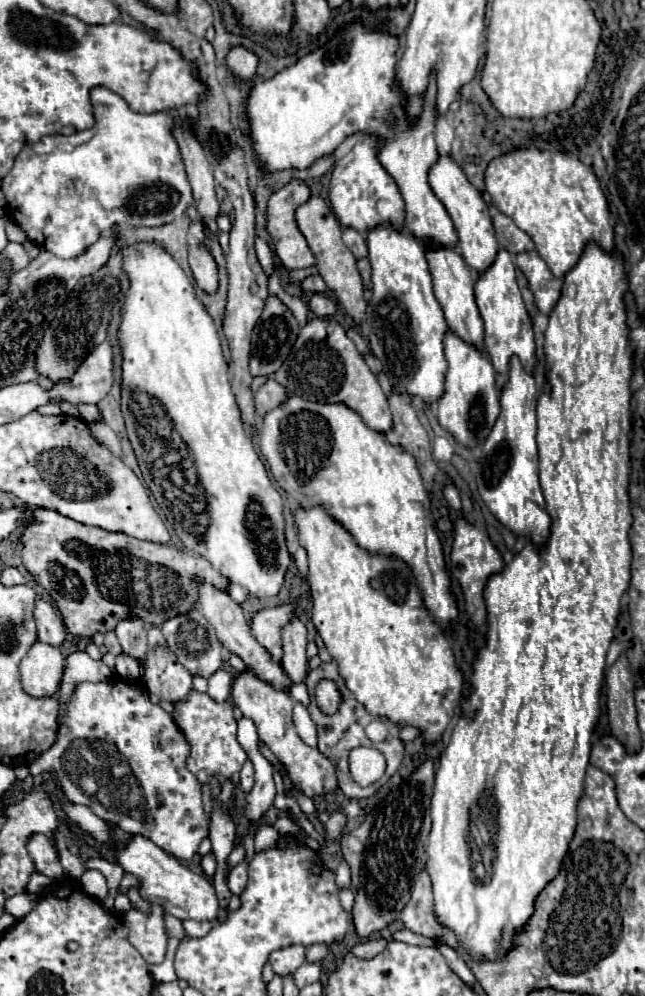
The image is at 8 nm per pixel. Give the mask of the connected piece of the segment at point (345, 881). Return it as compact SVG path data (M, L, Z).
M340 860L338 868L336 868L336 884L338 884L340 890L350 888L350 868L348 868L348 864L344 860Z

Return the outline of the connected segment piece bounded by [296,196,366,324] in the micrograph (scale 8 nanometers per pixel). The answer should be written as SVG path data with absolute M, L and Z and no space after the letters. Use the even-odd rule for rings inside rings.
M312 196L306 204L302 204L296 210L296 222L298 222L300 232L308 240L312 254L316 256L318 274L324 278L328 288L338 296L338 302L352 316L352 320L356 324L360 324L366 316L366 300L362 296L362 278L360 278L358 268L356 268L356 258L352 256L352 252L342 242L340 222L332 214L332 210L326 206L326 202L322 198L316 198L316 196Z

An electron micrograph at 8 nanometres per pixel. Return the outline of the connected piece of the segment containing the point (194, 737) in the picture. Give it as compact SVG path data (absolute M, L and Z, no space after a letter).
M196 690L190 692L186 702L176 704L178 712L178 728L184 732L186 740L192 744L192 752L188 758L188 770L200 780L210 782L210 778L216 774L220 782L230 778L234 784L240 780L242 764L246 762L246 752L236 740L236 720L232 716L232 704L230 702L214 702L208 694L200 694Z

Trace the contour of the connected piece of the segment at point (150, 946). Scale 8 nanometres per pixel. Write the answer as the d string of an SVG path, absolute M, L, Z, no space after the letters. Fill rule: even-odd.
M152 904L152 914L128 910L124 914L128 926L128 940L150 964L160 964L166 954L166 930L164 930L164 908Z

